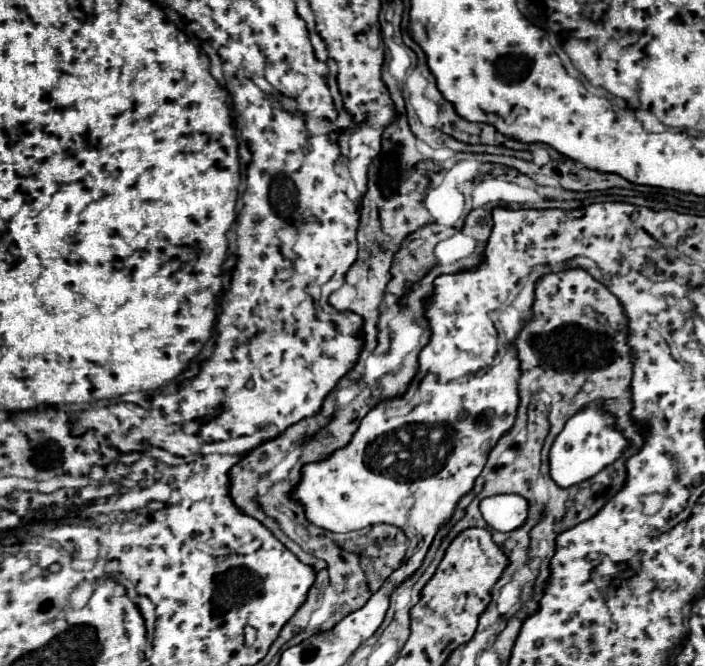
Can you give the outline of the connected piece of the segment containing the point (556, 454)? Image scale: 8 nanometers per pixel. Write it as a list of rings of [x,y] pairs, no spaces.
[[[594,400],[576,412],[554,440],[554,446],[550,450],[552,478],[562,488],[580,484],[582,480],[596,476],[602,468],[614,464],[624,454],[628,444],[630,442],[624,438],[622,430],[616,424],[616,416],[604,410],[604,400]]]

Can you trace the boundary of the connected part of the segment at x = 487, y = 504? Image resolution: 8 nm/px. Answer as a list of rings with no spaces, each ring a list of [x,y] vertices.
[[[498,494],[480,502],[484,520],[498,532],[512,532],[528,518],[528,500],[520,494]]]

